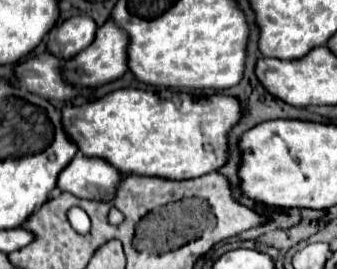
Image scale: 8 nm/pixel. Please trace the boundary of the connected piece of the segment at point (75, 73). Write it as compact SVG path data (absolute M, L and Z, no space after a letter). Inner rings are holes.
M107 20L97 30L95 42L87 50L79 52L75 58L65 62L65 78L75 86L91 86L91 88L113 82L115 78L123 76L129 70L129 44L131 44L129 34L121 26L117 26L115 20Z

